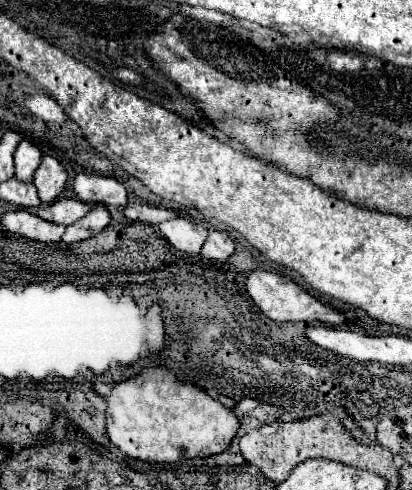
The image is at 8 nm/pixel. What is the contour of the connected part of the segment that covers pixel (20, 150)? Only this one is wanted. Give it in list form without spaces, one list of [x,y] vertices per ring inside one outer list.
[[[22,140],[14,152],[14,162],[16,162],[16,178],[18,180],[32,180],[34,176],[34,170],[38,168],[42,160],[42,152],[40,148],[36,148],[32,142],[28,140]]]

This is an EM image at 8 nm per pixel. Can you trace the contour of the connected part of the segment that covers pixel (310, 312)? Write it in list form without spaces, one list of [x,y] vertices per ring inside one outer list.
[[[268,270],[250,272],[246,278],[246,290],[248,290],[250,298],[254,300],[254,304],[264,312],[264,316],[268,316],[270,320],[276,320],[276,322],[300,322],[302,320],[302,322],[324,322],[324,324],[332,324],[332,326],[340,326],[344,322],[344,316],[340,312],[336,312],[330,306],[324,306],[318,298],[304,292],[290,278],[268,272]]]

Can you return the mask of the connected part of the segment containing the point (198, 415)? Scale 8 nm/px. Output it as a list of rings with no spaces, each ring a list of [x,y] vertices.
[[[150,368],[150,370],[142,370],[142,374],[138,374],[136,378],[130,378],[126,382],[118,382],[114,386],[114,390],[104,396],[106,400],[106,434],[110,438],[110,442],[126,456],[136,458],[136,460],[144,460],[144,462],[178,462],[184,458],[206,458],[206,456],[214,456],[220,454],[228,448],[230,440],[236,436],[240,422],[238,418],[232,414],[232,410],[228,410],[224,404],[220,404],[218,400],[214,400],[212,396],[208,396],[204,390],[198,390],[192,384],[184,384],[178,382],[172,374],[172,370],[168,368]]]

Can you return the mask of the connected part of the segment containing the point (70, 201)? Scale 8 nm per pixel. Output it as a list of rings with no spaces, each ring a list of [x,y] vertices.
[[[64,198],[64,200],[56,200],[52,204],[40,204],[38,208],[34,208],[34,214],[48,220],[48,222],[56,222],[56,224],[72,224],[80,218],[84,218],[88,214],[92,206],[88,206],[86,202],[74,200],[74,198]]]

